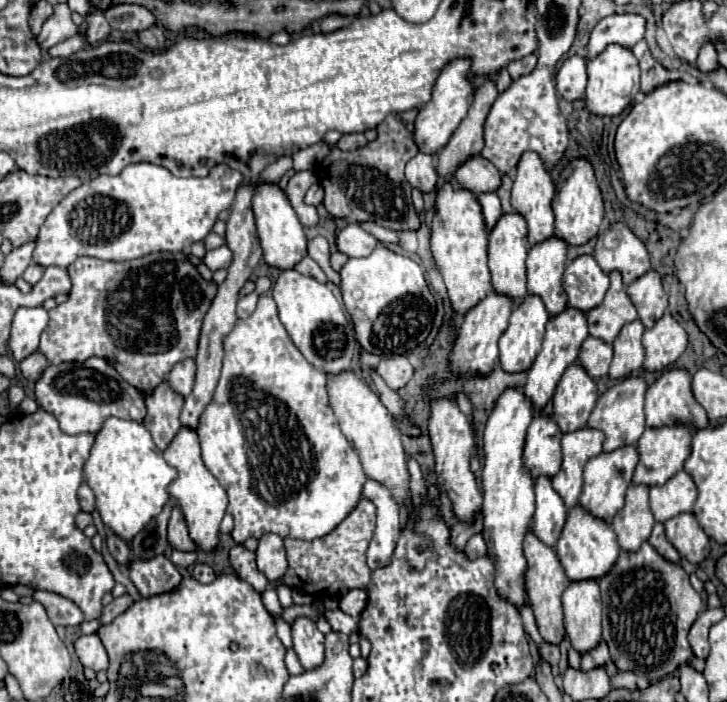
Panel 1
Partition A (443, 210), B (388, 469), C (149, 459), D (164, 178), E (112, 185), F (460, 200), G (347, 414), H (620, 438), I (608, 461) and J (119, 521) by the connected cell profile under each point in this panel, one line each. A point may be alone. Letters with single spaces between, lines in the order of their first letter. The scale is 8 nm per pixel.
A F
B G
C J
D E
H
I

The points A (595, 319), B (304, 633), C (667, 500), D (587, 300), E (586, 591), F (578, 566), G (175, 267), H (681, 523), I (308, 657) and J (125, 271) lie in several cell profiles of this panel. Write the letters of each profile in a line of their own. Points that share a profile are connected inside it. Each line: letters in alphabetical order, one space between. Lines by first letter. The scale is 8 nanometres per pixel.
A
B I
C
D
E
F
G J
H

